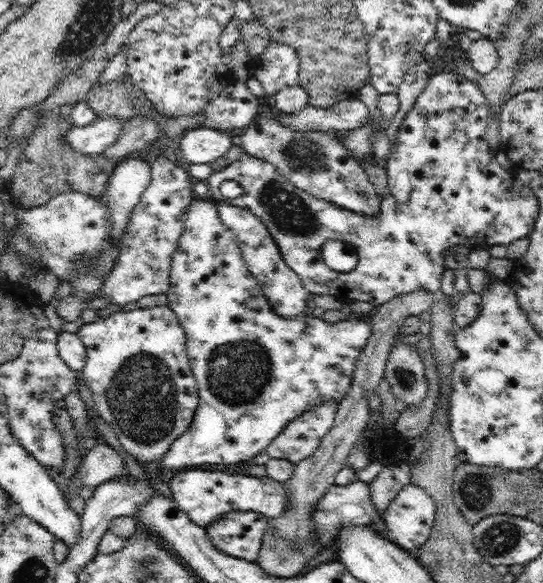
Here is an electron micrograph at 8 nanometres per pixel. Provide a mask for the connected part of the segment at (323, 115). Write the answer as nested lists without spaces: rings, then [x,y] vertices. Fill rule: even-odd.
[[[360,98],[343,100],[330,108],[307,104],[294,114],[279,113],[279,120],[285,127],[297,131],[336,132],[357,129],[370,123],[369,110]]]

